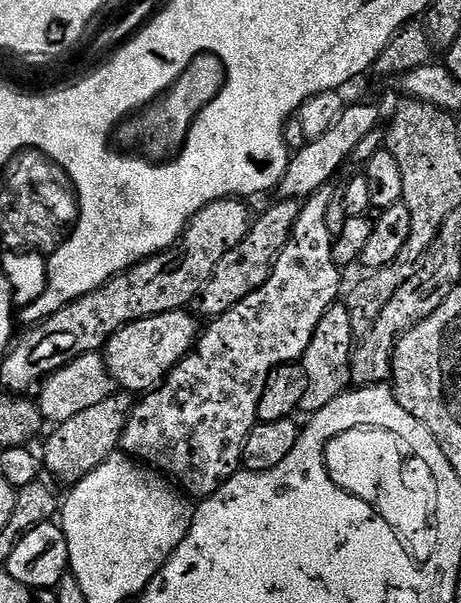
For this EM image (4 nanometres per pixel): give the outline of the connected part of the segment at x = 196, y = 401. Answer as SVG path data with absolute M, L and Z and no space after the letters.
M329 183L301 204L286 247L282 247L266 283L230 307L230 311L215 318L209 324L212 326L201 332L196 348L168 372L159 387L143 394L128 413L119 448L137 462L171 479L189 498L214 495L234 474L241 472L244 444L258 423L256 412L266 383L281 365L290 365L303 358L318 323L322 323L322 315L326 315L331 305L337 304L342 269L332 258L334 238L330 235L330 227L326 227L326 210L336 192L337 186Z

